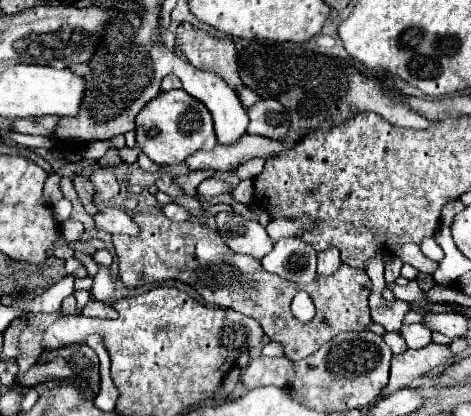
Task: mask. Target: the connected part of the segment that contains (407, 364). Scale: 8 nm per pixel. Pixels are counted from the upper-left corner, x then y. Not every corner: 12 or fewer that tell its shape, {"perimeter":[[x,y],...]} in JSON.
{"perimeter":[[430,344],[392,358],[382,396],[406,388],[452,356]]}

